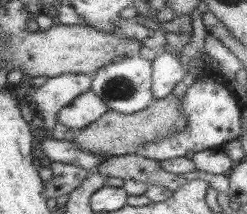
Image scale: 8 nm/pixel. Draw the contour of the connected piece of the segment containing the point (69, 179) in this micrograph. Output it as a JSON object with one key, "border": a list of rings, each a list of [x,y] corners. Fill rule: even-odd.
{"border":[[[52,162],[50,168],[53,172],[53,178],[45,182],[43,196],[49,198],[58,197],[63,194],[71,194],[77,189],[89,176],[89,171],[81,166],[65,164],[65,162]]]}

